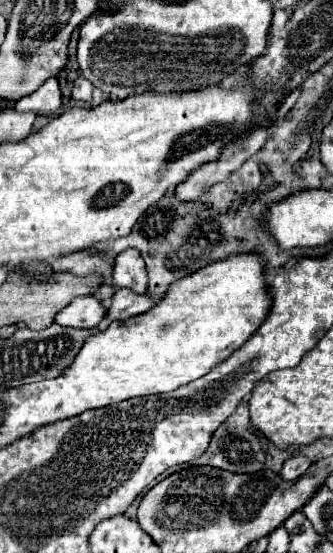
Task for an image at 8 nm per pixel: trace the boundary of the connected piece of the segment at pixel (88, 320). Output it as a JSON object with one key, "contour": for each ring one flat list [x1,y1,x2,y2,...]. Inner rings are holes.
{"contour":[[75,297,67,307,63,307,57,317,55,323,61,327,75,327,75,329,93,329,99,325,99,321,105,317,105,307,89,297]]}

